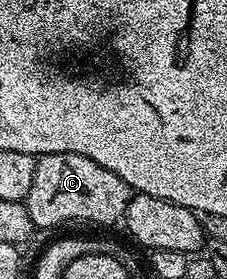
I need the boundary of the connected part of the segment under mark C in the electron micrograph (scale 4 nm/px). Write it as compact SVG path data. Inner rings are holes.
M53 153L38 156L33 186L29 189L25 206L32 228L59 227L66 219L80 219L83 223L116 223L123 218L132 197L132 189L117 173L109 173L97 161L77 153Z

